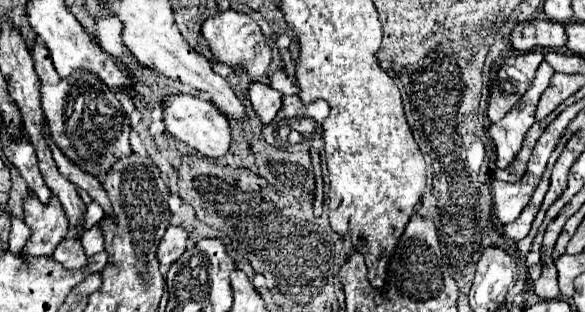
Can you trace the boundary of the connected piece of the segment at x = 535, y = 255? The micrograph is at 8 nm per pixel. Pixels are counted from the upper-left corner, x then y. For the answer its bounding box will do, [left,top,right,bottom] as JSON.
[527,226,545,268]

